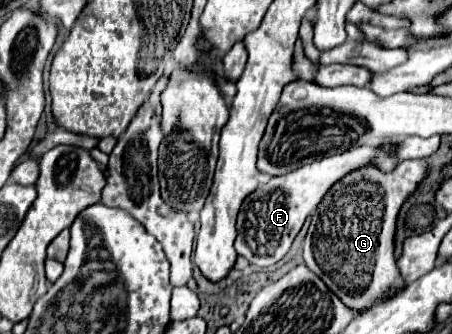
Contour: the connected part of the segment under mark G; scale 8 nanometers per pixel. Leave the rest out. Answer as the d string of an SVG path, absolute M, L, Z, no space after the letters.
M425 160L399 162L391 174L383 174L375 170L375 166L363 166L363 170L355 170L335 182L323 196L323 202L319 202L303 242L303 258L307 268L311 268L347 308L355 312L369 310L373 304L397 296L407 286L393 256L397 214L427 174L429 164Z

